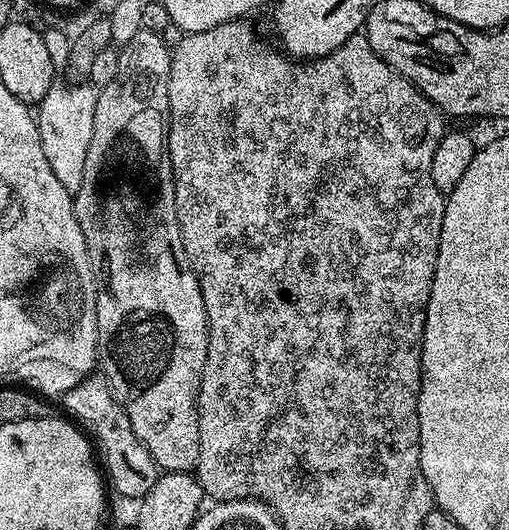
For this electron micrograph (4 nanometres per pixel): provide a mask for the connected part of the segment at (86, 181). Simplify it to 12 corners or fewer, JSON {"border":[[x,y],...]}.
{"border":[[140,28],[96,94],[72,206],[98,365],[189,473],[208,354],[166,152],[172,55]]}

